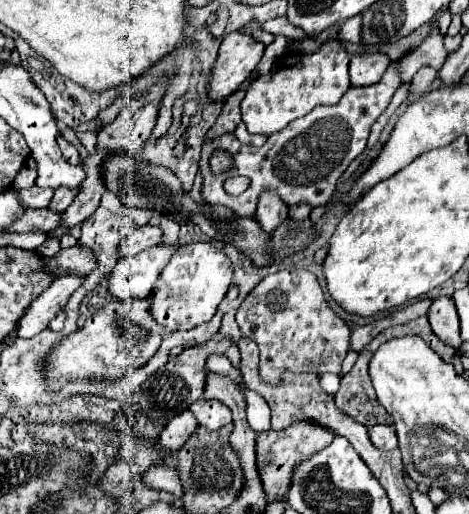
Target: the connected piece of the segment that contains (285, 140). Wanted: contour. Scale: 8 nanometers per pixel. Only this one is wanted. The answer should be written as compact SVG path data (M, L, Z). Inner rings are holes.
M391 61L389 69L385 71L379 83L369 87L349 87L337 105L315 107L305 117L291 121L283 131L273 133L261 147L243 145L233 133L227 133L213 141L205 141L201 151L201 163L199 163L199 169L203 175L203 199L213 205L215 203L227 205L237 215L255 215L257 199L263 189L279 191L281 199L287 205L295 205L299 201L307 201L311 207L325 205L331 199L349 163L367 147L371 125L387 109L395 89L401 85L397 63L399 61ZM215 151L225 151L233 157L233 165L229 171L219 175L211 171L209 159ZM233 175L245 175L251 179L249 189L239 197L231 197L223 189L223 181Z

